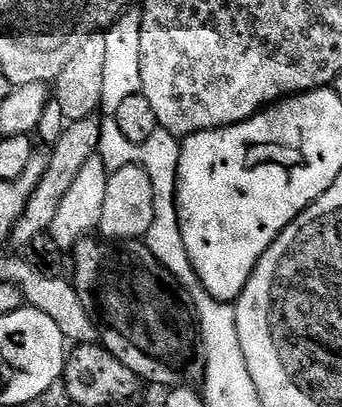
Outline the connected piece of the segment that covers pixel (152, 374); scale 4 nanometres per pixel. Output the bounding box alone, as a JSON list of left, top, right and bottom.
[70,237,204,389]

